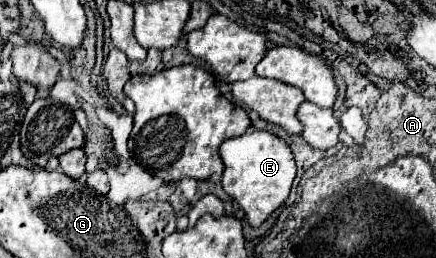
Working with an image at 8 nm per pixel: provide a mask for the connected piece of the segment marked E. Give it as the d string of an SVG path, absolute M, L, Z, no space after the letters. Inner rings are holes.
M254 131L224 141L220 145L220 157L224 161L222 189L244 209L248 223L252 227L260 227L290 193L296 177L296 163L290 147L268 131Z

